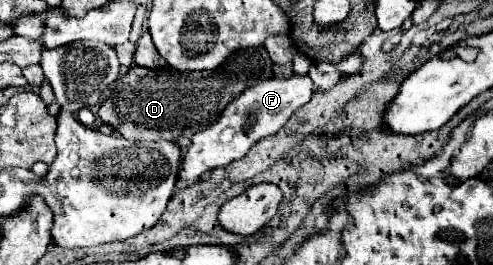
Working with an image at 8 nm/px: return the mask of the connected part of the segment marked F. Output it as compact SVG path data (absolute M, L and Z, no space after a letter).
M292 74L290 78L270 78L270 80L260 80L254 88L246 88L234 104L228 104L222 112L222 116L210 126L204 128L202 132L196 132L192 136L192 144L182 160L182 170L180 178L176 182L176 188L188 188L190 184L198 182L198 176L206 170L214 170L220 166L228 166L230 162L246 156L246 152L262 138L276 134L288 120L290 116L304 106L314 92L314 84L310 76L298 76Z

